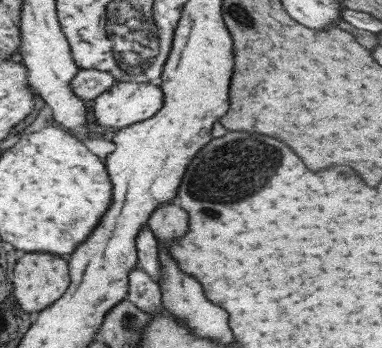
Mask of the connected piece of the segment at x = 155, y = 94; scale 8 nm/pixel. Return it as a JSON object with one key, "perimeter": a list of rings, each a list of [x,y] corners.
{"perimeter":[[[115,80],[114,85],[92,101],[92,112],[103,126],[126,128],[147,120],[163,106],[160,85]]]}

